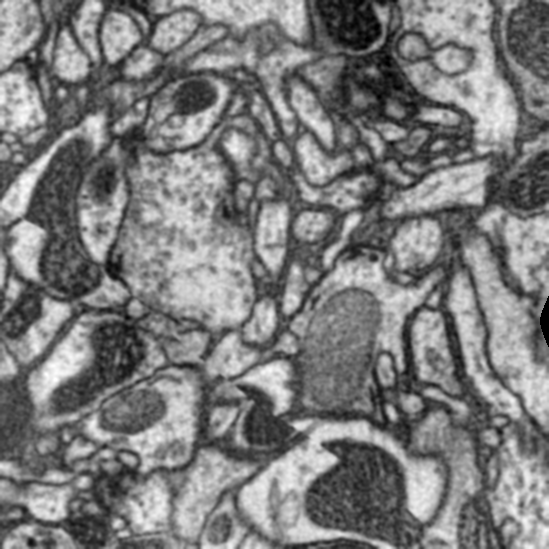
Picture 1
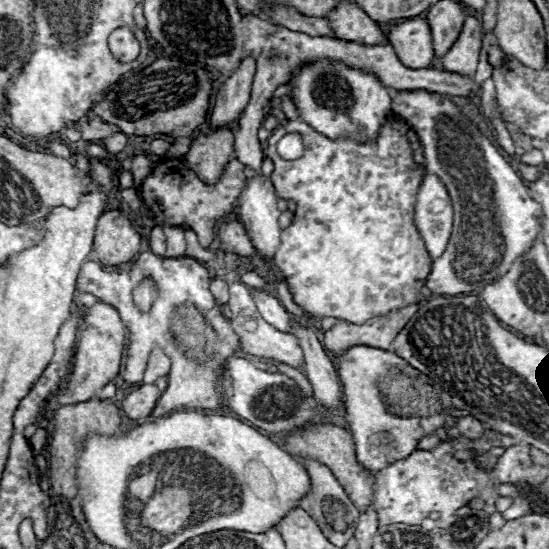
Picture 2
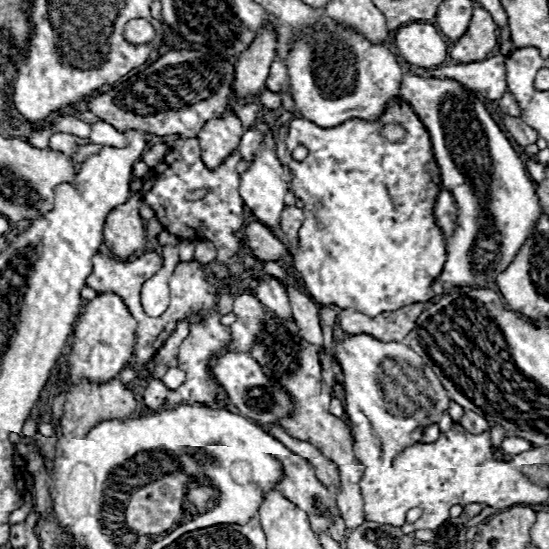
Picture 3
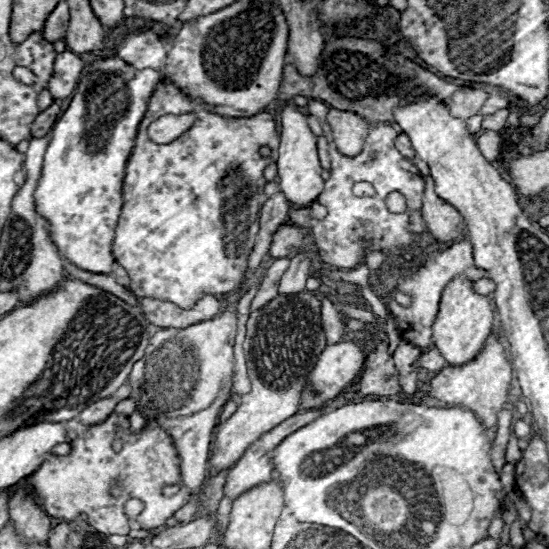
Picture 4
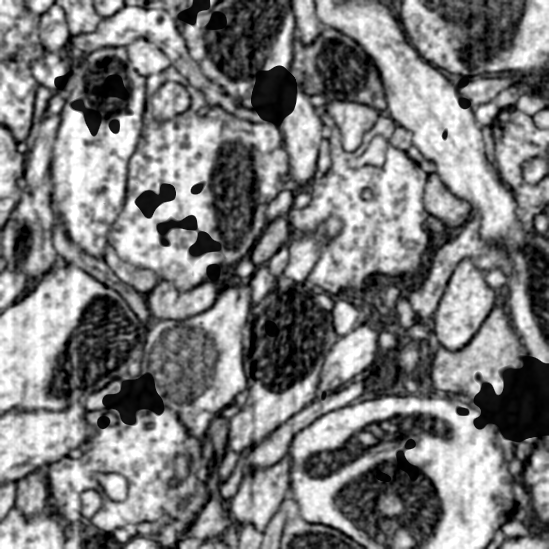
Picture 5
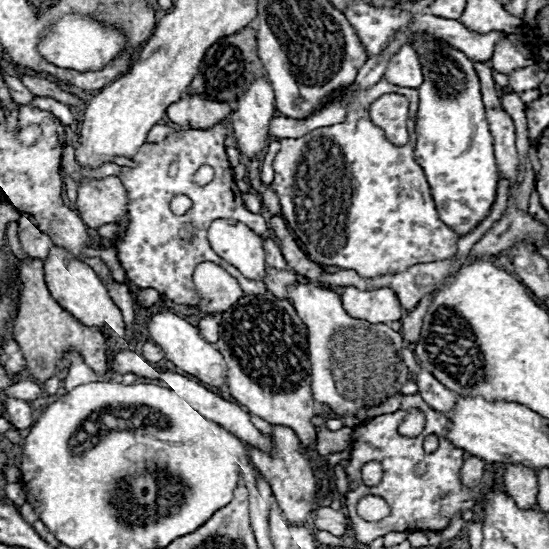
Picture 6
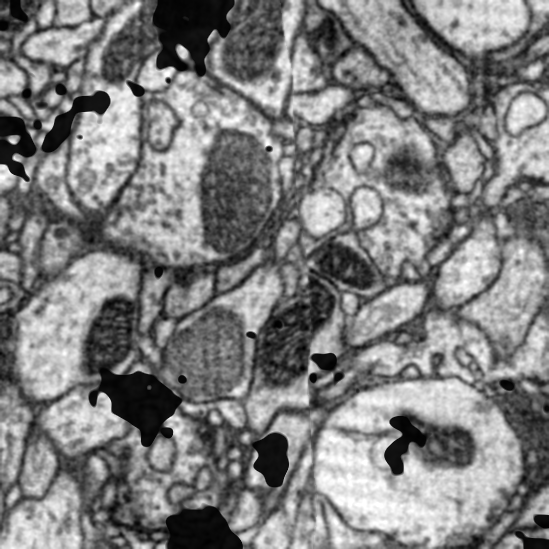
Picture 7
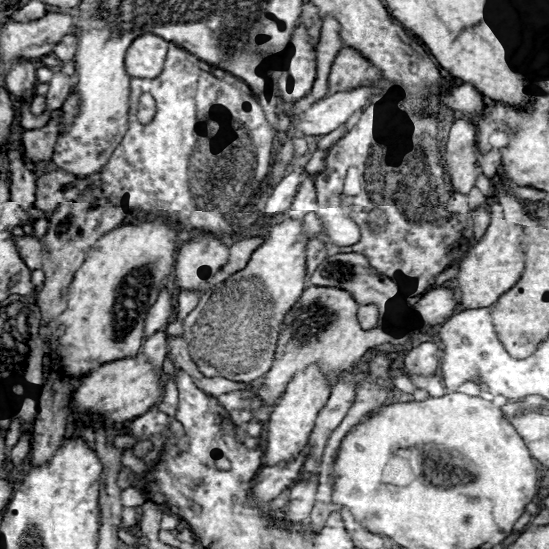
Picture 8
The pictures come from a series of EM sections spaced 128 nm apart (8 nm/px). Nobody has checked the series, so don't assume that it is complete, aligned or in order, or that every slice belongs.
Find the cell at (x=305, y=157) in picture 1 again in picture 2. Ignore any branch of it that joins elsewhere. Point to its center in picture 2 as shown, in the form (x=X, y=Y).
(x=209, y=153)

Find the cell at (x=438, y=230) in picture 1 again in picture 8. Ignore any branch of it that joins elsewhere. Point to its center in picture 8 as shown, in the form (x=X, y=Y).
(x=458, y=159)

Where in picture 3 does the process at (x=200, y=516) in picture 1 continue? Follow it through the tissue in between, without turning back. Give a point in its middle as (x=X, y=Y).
(x=297, y=367)

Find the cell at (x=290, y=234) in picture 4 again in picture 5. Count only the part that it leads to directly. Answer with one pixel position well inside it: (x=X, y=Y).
(x=277, y=236)

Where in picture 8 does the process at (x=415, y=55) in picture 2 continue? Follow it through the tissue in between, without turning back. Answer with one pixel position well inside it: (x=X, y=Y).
(x=146, y=56)

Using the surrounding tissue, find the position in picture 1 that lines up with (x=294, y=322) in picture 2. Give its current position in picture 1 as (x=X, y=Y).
(x=242, y=315)

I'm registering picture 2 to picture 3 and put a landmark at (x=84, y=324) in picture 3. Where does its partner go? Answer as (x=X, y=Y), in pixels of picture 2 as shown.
(x=71, y=323)

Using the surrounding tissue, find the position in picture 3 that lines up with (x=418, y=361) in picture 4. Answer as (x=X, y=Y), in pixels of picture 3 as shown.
(x=143, y=362)

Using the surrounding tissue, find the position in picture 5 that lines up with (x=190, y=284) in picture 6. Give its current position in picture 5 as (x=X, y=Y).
(x=366, y=273)

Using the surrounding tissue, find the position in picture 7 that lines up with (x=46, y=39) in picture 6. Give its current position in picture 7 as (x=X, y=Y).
(x=509, y=14)

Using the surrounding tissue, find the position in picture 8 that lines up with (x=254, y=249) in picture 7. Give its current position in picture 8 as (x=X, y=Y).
(x=265, y=236)

